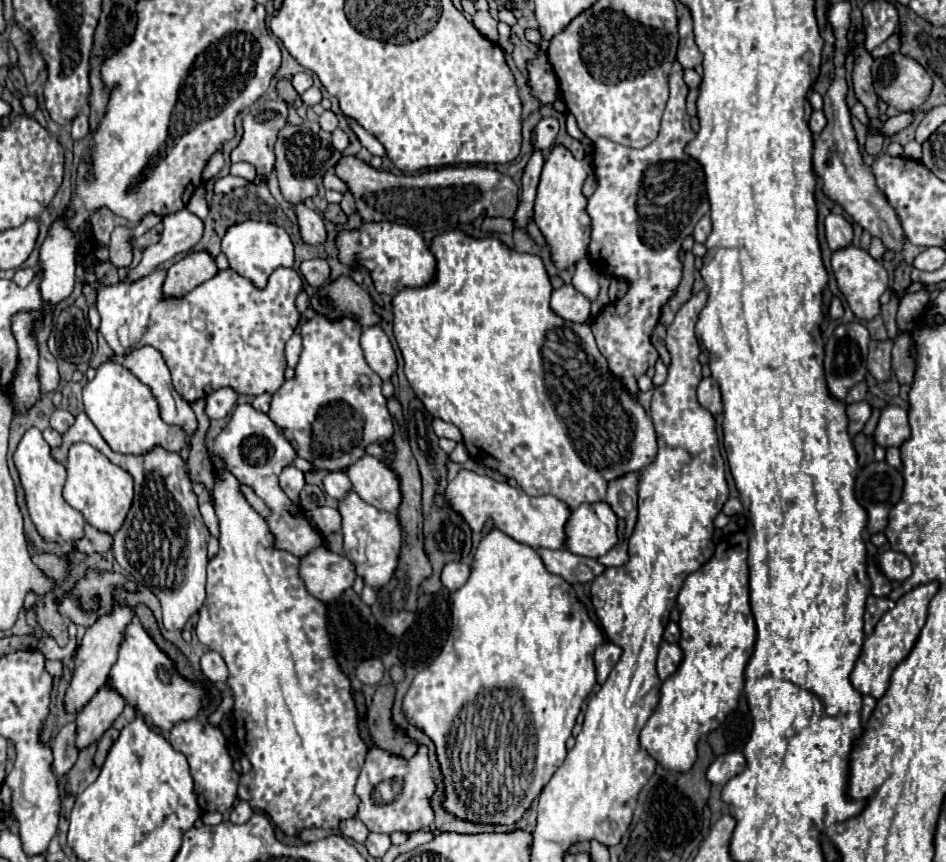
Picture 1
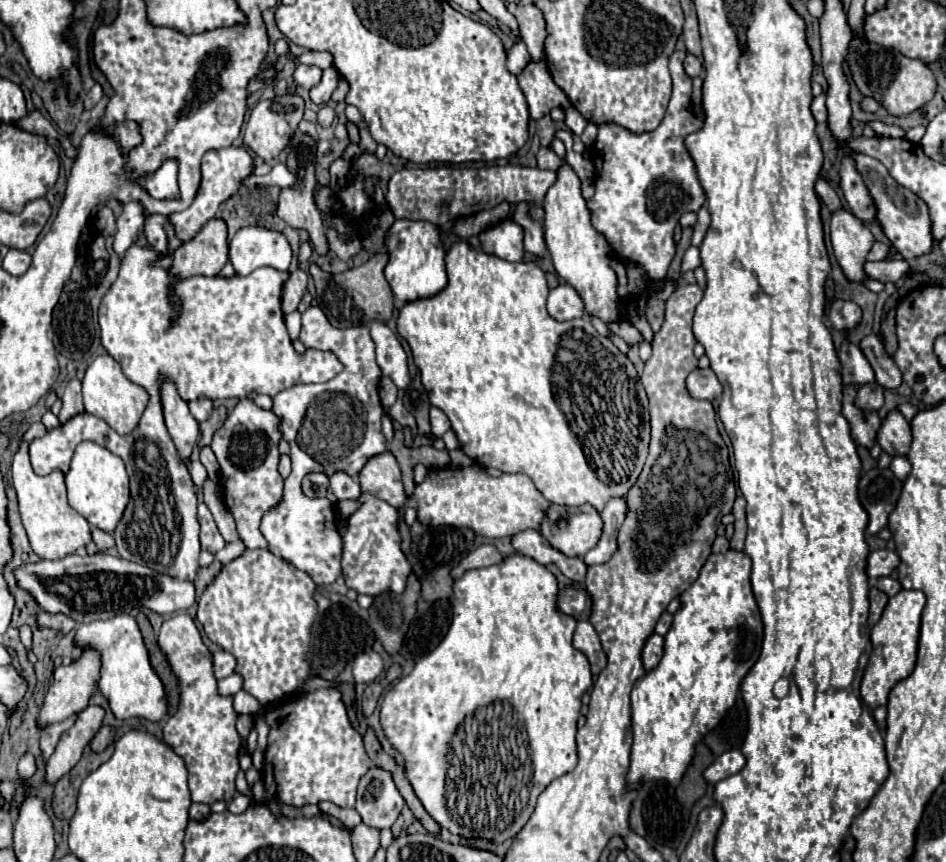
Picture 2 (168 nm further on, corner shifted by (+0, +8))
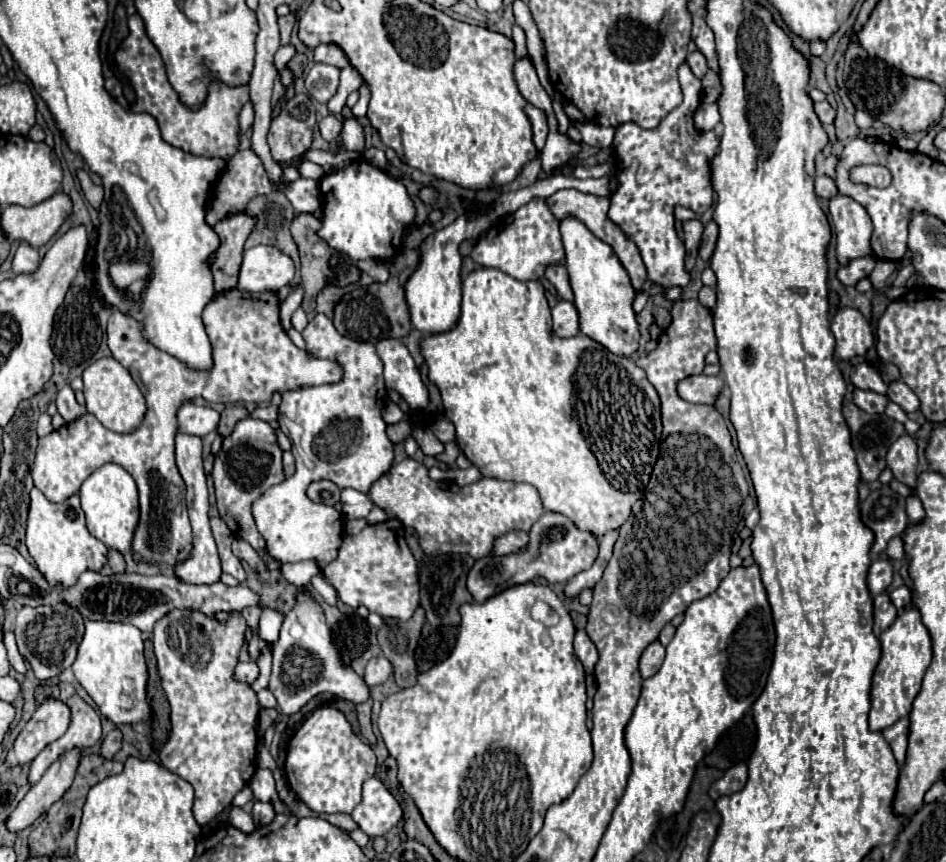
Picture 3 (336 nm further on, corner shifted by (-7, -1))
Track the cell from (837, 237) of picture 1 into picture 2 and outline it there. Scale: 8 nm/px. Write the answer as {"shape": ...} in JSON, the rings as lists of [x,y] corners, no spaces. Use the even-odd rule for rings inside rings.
{"shape":[[[818,180],[816,182],[816,194],[820,196],[820,200],[828,206],[828,210],[830,212],[838,212],[838,210],[842,210],[840,206],[842,206],[842,202],[840,202],[840,198],[838,198],[838,194],[834,192],[834,188],[826,182],[826,180]]]}

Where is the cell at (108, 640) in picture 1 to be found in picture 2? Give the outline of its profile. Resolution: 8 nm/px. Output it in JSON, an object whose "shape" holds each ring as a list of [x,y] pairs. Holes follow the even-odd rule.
{"shape":[[[84,648],[80,658],[72,660],[68,666],[58,666],[54,670],[54,682],[50,684],[48,694],[44,698],[44,706],[38,714],[38,726],[62,722],[62,720],[70,718],[72,714],[78,714],[80,710],[84,710],[88,706],[92,694],[98,690],[100,668],[102,668],[102,658],[100,658],[100,652],[94,648]]]}

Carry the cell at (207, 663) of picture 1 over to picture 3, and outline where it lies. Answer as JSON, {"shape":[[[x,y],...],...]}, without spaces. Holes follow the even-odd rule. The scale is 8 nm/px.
{"shape":[[[247,661],[247,663],[239,663],[235,669],[235,677],[243,683],[253,683],[259,675],[259,667],[255,661]]]}

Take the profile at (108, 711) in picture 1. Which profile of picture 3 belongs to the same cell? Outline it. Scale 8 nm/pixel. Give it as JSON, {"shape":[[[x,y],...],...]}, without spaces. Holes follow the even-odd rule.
{"shape":[[[67,751],[45,771],[41,781],[29,789],[29,793],[19,801],[19,805],[7,817],[5,825],[11,833],[29,827],[35,819],[41,817],[41,813],[45,813],[55,801],[63,797],[67,787],[71,787],[71,779],[75,777],[79,757],[81,751]]]}

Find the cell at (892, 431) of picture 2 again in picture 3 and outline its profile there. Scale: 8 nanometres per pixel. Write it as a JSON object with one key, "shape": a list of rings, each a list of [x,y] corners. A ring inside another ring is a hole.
{"shape":[[[903,435],[891,445],[887,467],[899,483],[911,489],[917,487],[917,443],[911,435]]]}

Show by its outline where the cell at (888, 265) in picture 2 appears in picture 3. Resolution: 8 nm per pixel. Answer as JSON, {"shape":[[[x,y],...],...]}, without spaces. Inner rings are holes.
{"shape":[[[859,257],[859,259],[853,259],[847,265],[839,267],[837,269],[837,279],[843,285],[855,285],[859,279],[869,277],[873,267],[875,267],[875,259],[873,257]]]}

